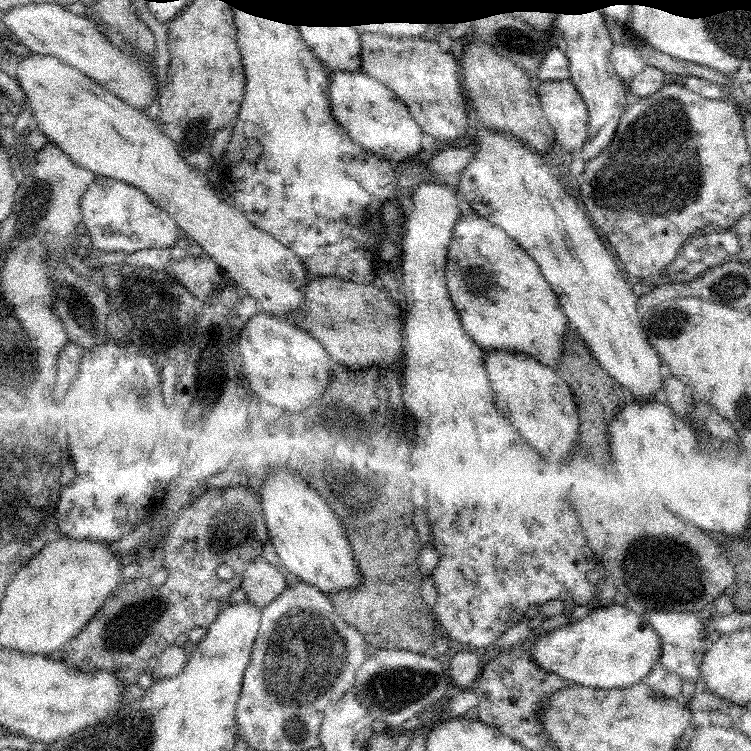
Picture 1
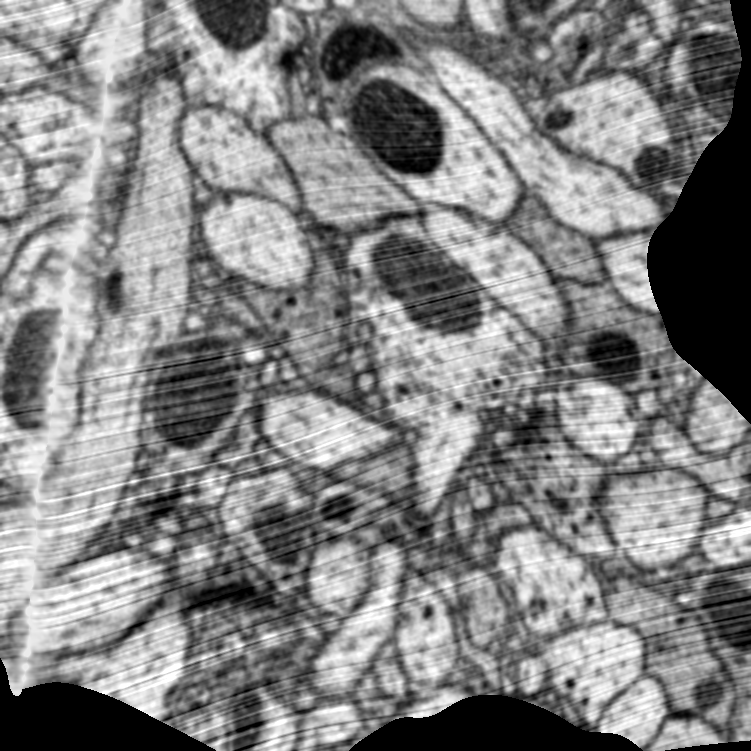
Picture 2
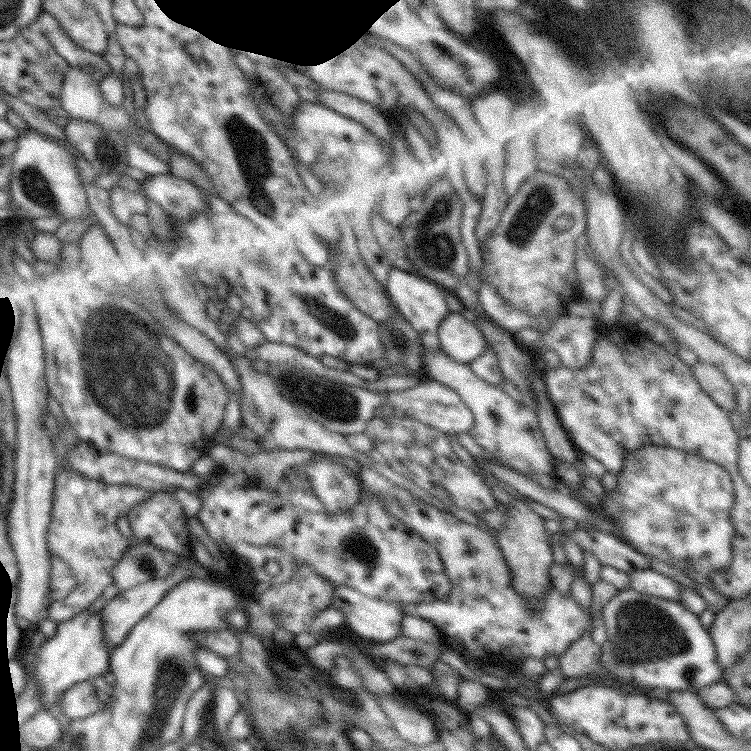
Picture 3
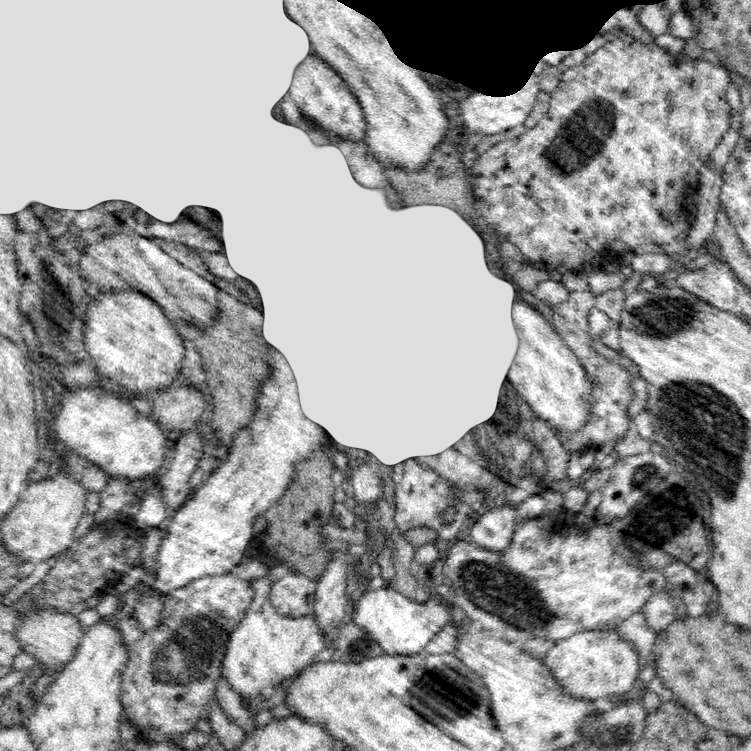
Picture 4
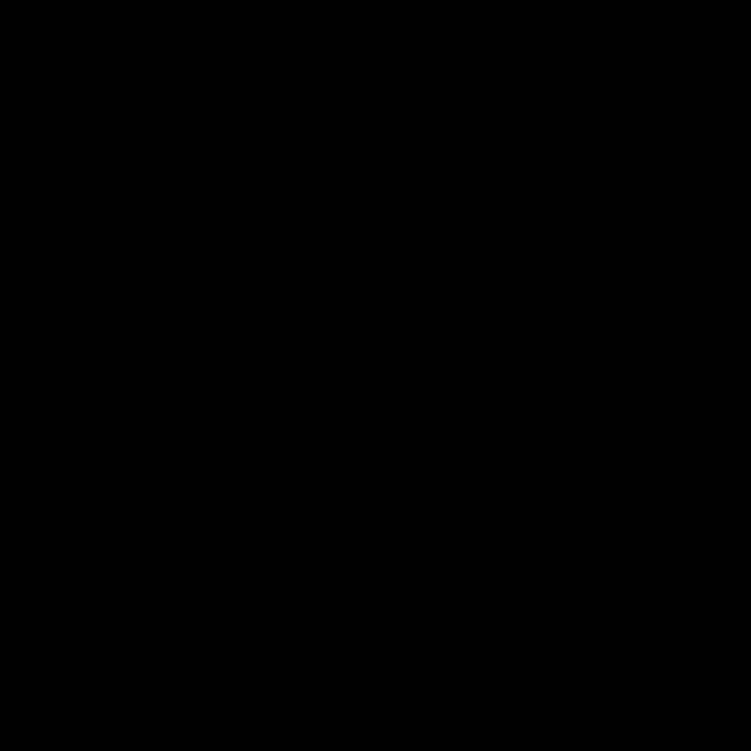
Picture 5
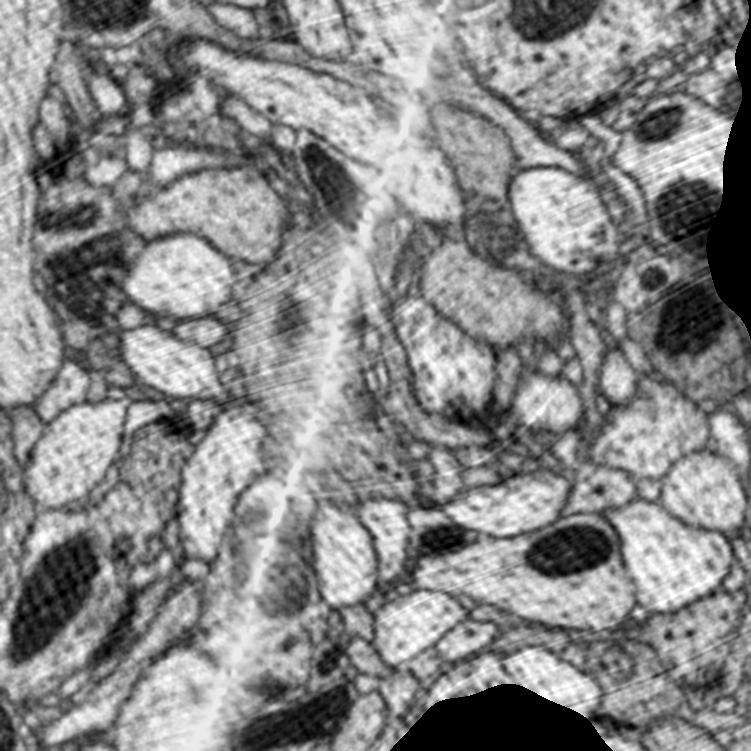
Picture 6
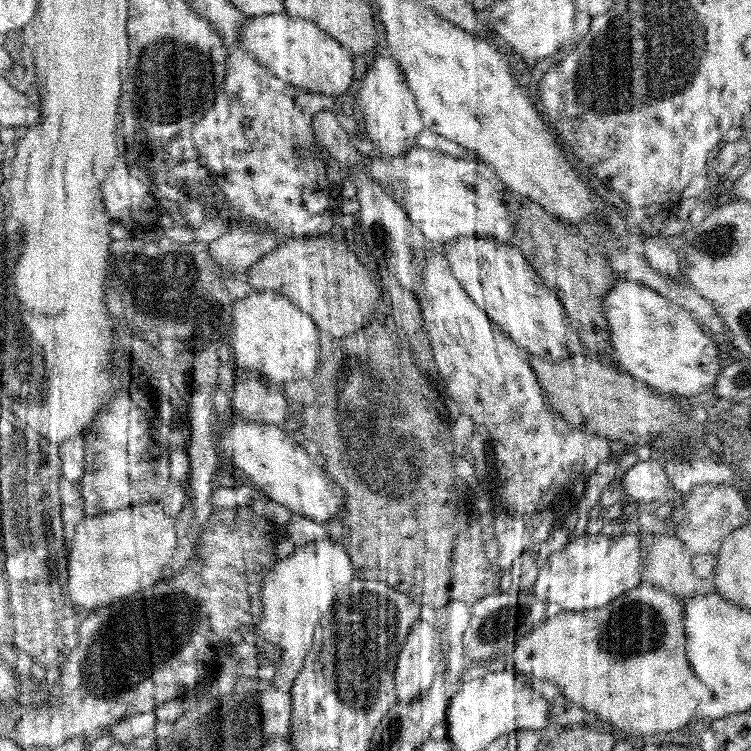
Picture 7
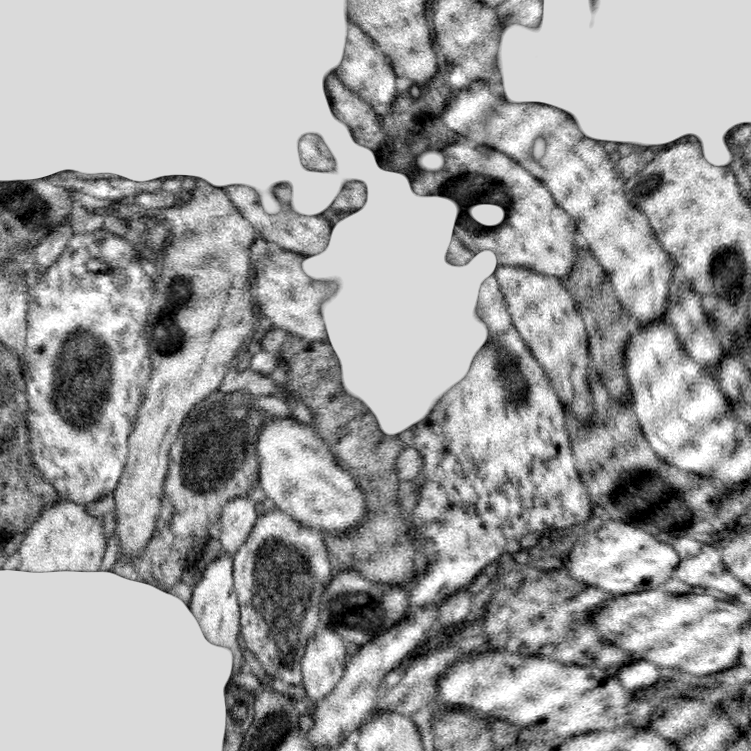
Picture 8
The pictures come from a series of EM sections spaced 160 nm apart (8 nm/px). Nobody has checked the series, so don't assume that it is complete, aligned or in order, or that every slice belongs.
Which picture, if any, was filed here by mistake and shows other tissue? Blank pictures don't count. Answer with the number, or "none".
3

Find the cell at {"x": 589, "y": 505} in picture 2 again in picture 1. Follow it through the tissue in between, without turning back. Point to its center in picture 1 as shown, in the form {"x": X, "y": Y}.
{"x": 511, "y": 689}

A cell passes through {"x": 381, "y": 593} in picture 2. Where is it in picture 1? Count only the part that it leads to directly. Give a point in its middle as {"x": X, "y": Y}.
{"x": 497, "y": 494}

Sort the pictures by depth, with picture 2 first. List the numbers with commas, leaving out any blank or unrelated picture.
2, 8, 1, 7, 6, 4

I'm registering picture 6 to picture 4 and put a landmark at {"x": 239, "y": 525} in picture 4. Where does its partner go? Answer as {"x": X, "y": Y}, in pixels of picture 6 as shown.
{"x": 257, "y": 428}

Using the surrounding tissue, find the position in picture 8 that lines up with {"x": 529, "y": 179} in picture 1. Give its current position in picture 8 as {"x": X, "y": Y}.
{"x": 490, "y": 95}

